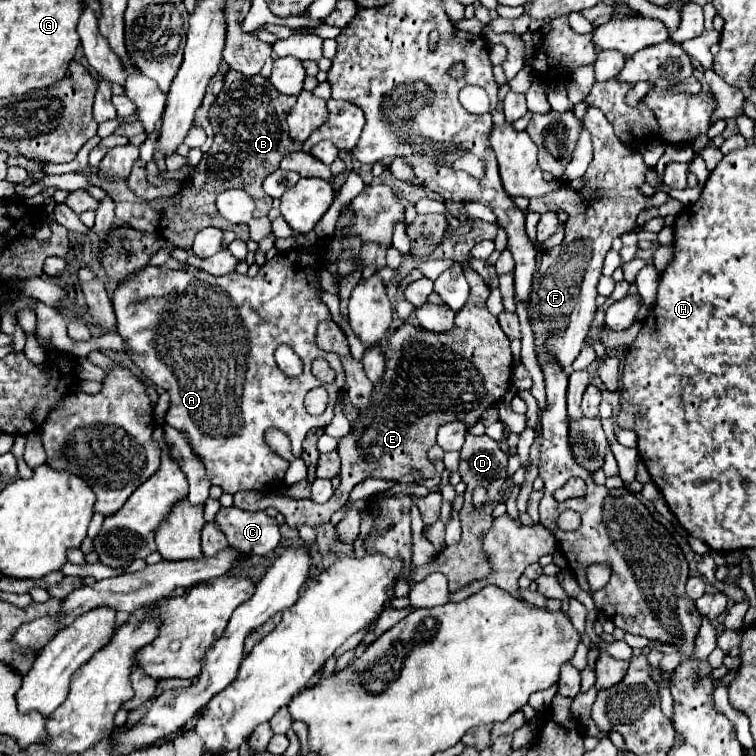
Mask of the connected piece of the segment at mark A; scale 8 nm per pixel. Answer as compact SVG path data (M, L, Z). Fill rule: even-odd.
M312 246L308 250L288 250L286 256L284 254L276 254L272 260L268 260L260 272L250 278L248 274L236 274L236 272L230 272L230 274L224 274L224 276L212 276L208 272L202 272L202 270L192 270L192 272L184 272L184 270L164 270L164 268L158 268L158 266L144 266L144 270L136 270L136 274L132 274L132 278L126 278L124 282L120 282L112 294L112 306L114 306L114 312L116 312L116 318L118 318L118 334L124 338L126 346L128 346L128 354L130 358L138 364L138 368L142 370L142 374L158 388L164 388L168 394L170 394L170 408L166 412L166 422L170 426L174 426L176 430L186 430L190 434L190 444L194 448L194 452L204 460L206 464L206 476L212 484L220 486L224 492L228 494L236 494L240 490L256 490L256 492L272 492L276 490L282 482L284 482L284 474L290 466L288 460L284 460L282 456L278 456L268 444L266 444L266 430L270 428L278 428L282 430L288 438L290 438L290 444L292 444L292 454L294 456L300 456L302 454L302 442L306 438L306 434L312 430L312 428L324 428L330 424L332 416L334 416L334 400L336 400L336 390L342 388L342 384L346 382L344 380L344 368L338 360L338 354L332 354L332 352L324 352L318 348L316 344L316 328L322 320L330 320L332 314L328 310L328 306L322 302L322 288L320 288L320 282L318 282L318 270L320 270L320 246ZM280 344L288 344L304 362L304 372L298 376L298 378L290 378L286 376L278 364L274 362L274 350L280 346ZM316 358L324 358L330 368L336 372L336 380L332 384L324 384L320 382L318 378L314 378L314 374L310 372L310 366L312 366L312 360ZM316 386L324 386L330 394L330 402L328 402L328 408L324 410L324 414L320 416L310 416L306 410L304 410L304 396L310 388L316 388Z

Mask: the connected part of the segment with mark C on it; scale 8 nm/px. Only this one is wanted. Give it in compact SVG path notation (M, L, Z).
M230 506L220 508L214 522L226 534L228 544L246 556L266 555L281 539L276 519L266 516L266 512L244 512Z

